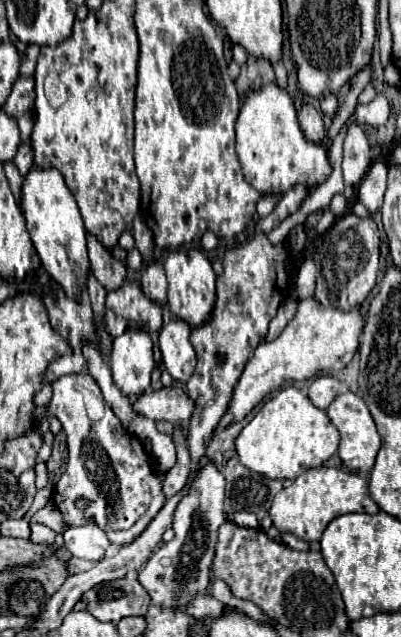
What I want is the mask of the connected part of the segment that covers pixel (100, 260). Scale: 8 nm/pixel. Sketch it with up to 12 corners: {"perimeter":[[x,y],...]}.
{"perimeter":[[87,233],[91,271],[107,289],[119,289],[127,269]]}

